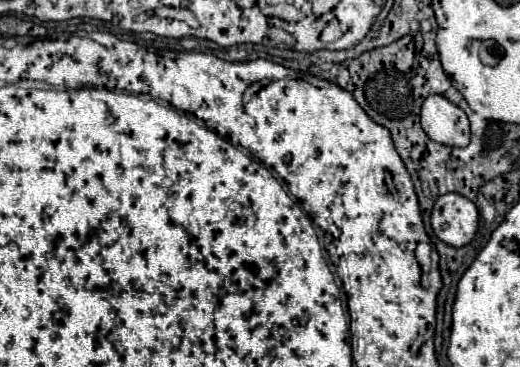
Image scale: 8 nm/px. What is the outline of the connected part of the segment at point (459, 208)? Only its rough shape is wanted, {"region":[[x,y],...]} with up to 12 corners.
{"region":[[464,195],[436,199],[438,239],[464,247],[478,231],[478,209]]}

